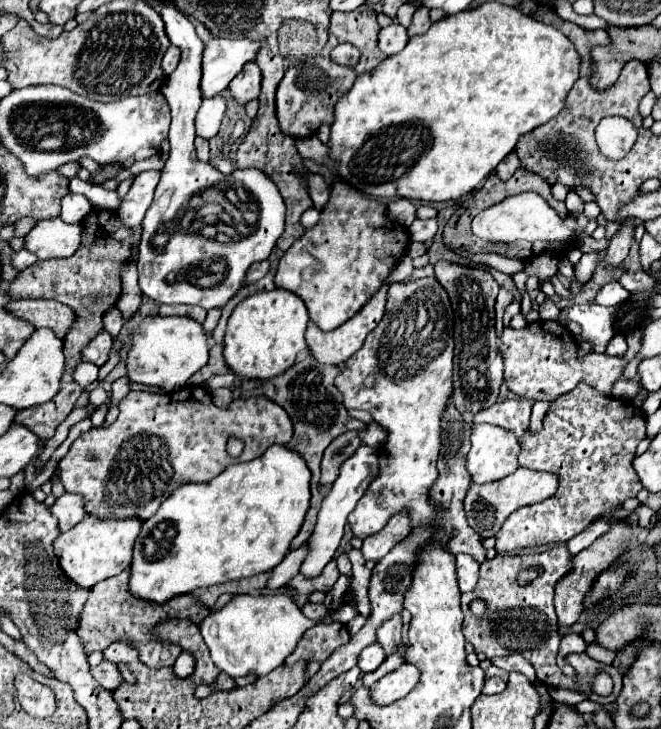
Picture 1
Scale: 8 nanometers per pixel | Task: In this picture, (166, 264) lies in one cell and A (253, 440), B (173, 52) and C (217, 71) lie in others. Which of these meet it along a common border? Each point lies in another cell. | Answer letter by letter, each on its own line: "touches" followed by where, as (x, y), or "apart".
A: apart
B: touches (178, 60)
C: touches (201, 72)

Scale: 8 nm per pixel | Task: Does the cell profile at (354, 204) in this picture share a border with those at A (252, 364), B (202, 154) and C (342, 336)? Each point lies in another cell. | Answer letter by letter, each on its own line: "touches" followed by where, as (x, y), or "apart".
A: touches (298, 297)
B: apart
C: touches (347, 319)

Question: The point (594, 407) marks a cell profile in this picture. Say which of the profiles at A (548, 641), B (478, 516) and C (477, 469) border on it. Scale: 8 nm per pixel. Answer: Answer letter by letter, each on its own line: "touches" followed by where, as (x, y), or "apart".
A: touches (507, 552)
B: touches (533, 503)
C: touches (518, 452)

